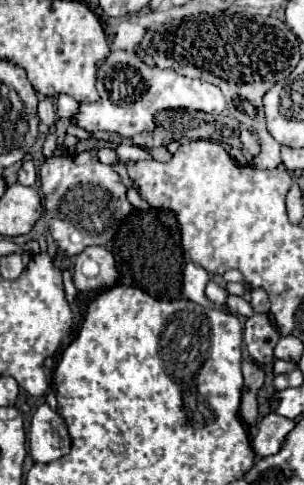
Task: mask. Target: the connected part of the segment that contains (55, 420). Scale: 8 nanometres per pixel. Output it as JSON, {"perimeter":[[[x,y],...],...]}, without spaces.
{"perimeter":[[[46,403],[32,415],[30,455],[36,463],[50,463],[70,451],[70,437],[62,417]]]}

